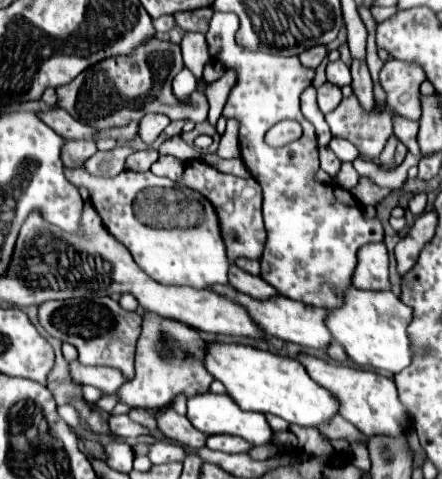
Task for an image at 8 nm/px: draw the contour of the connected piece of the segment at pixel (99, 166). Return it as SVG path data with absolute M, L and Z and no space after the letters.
M117 145L111 151L97 151L91 159L85 161L85 167L91 175L115 177L125 169L125 161L131 153L135 153L135 149L129 145Z

